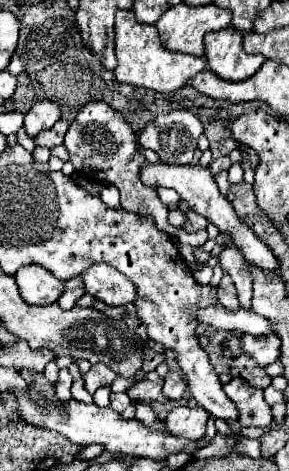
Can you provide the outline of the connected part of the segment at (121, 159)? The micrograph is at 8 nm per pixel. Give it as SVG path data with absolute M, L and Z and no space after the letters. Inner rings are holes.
M91 102L83 106L75 116L75 120L69 124L63 144L69 152L69 162L75 166L79 174L91 176L93 180L101 178L101 182L109 182L119 188L123 208L127 212L133 212L139 216L151 216L159 230L175 236L181 244L187 244L193 248L205 244L207 240L205 230L199 234L187 234L185 230L171 226L167 220L167 206L159 200L157 188L149 188L141 184L139 168L145 164L145 158L137 152L137 136L129 128L129 124L123 120L123 116L119 116L111 106L107 106L105 102ZM101 142L103 142L103 148L101 148Z

